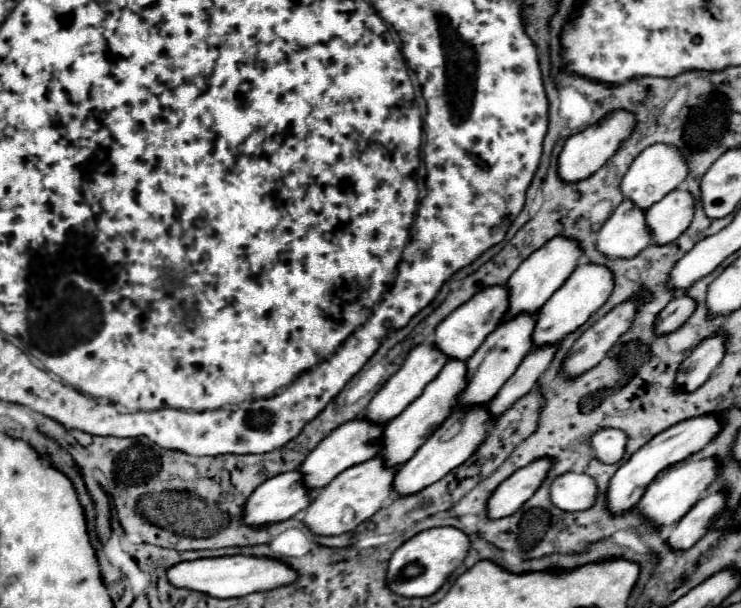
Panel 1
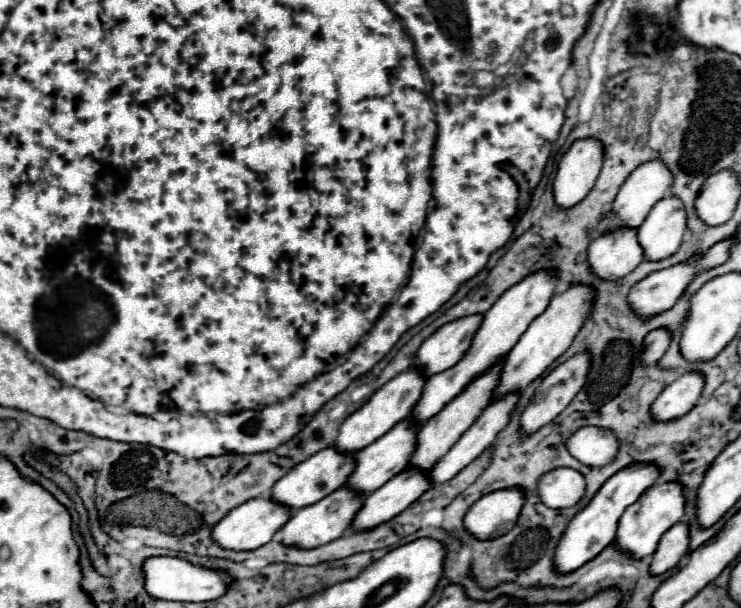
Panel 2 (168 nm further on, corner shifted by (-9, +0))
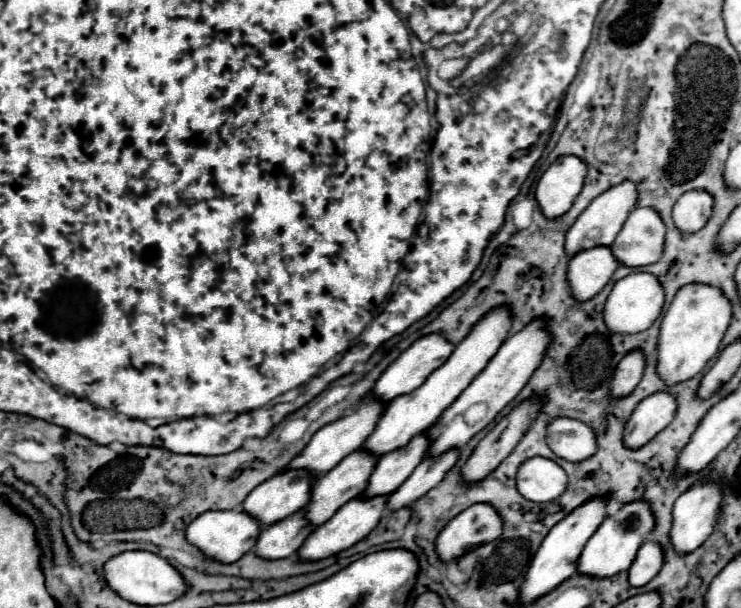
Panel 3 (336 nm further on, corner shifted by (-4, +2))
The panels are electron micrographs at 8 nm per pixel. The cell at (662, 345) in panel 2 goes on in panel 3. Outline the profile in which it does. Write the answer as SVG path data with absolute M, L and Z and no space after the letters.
M641 353L625 355L619 361L615 375L611 379L611 387L609 387L611 399L627 397L639 385L641 377L643 377L643 367L645 367L645 357L641 357Z

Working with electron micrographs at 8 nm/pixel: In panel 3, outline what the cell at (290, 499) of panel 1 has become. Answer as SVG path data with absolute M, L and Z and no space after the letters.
M241 509L205 511L201 517L189 523L189 527L185 529L185 539L191 545L195 545L207 559L213 559L219 563L235 563L253 549L253 545L257 543L257 533L259 533L259 523L253 521L253 517L249 517Z

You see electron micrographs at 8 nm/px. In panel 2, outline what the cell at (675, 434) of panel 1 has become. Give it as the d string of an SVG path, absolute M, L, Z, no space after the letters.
M632 463L628 467L624 467L622 471L618 471L616 475L612 475L602 489L594 495L594 499L586 505L586 509L582 509L572 521L570 527L566 529L566 535L560 539L558 543L558 551L554 553L554 567L562 573L570 573L578 567L582 567L584 563L588 563L590 559L594 559L606 545L610 545L616 537L618 531L618 521L622 517L622 513L636 503L636 499L654 485L654 481L660 477L662 469L654 463Z

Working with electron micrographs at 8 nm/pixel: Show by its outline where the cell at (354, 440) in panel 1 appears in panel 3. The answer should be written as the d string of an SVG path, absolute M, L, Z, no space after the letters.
M277 473L265 483L257 485L243 501L243 511L251 515L261 527L269 527L305 505L305 489L309 489L311 477L305 473Z

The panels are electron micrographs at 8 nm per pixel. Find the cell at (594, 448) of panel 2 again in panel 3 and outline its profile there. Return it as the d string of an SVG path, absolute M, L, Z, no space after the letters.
M569 417L551 419L551 423L547 425L545 441L557 457L575 463L591 457L597 451L597 441L593 441L593 429Z

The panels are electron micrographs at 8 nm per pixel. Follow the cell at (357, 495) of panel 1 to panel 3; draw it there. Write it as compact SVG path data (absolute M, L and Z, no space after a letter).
M297 511L293 517L277 521L277 525L269 525L269 529L261 529L255 545L255 555L267 561L287 559L297 553L311 531L313 529L301 521L301 511Z

